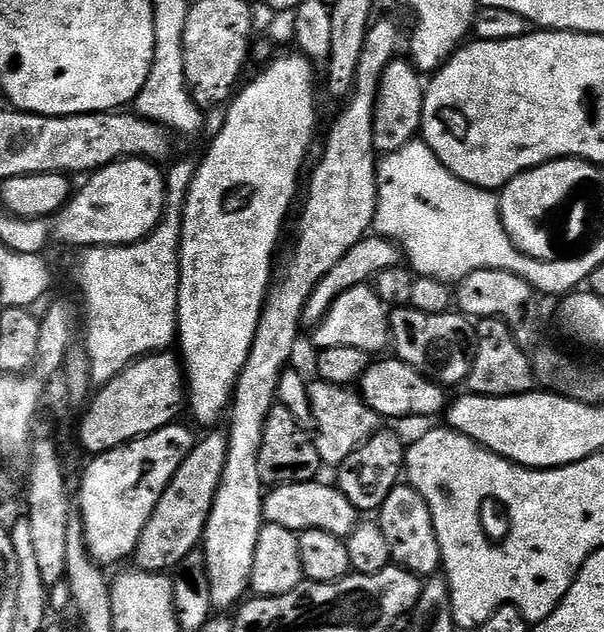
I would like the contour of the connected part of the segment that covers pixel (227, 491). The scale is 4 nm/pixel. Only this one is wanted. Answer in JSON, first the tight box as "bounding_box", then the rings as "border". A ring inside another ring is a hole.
{"bounding_box":[201,18,399,612],"border":[[[383,18],[372,21],[371,27],[367,29],[365,36],[365,44],[361,47],[361,61],[357,64],[357,76],[355,77],[355,89],[351,91],[346,99],[343,111],[339,114],[339,119],[331,126],[331,131],[327,134],[327,147],[323,150],[323,155],[319,158],[319,163],[315,166],[315,171],[311,174],[311,183],[307,186],[307,199],[303,202],[303,211],[299,214],[299,227],[295,230],[295,247],[291,250],[291,255],[283,262],[283,267],[278,267],[277,273],[274,275],[271,283],[271,288],[267,292],[267,300],[263,304],[261,312],[261,320],[257,324],[257,332],[253,340],[253,348],[249,352],[249,360],[245,360],[245,368],[241,372],[241,376],[235,385],[235,393],[233,401],[229,407],[229,419],[231,418],[231,430],[226,431],[227,443],[229,444],[229,452],[225,458],[225,472],[221,472],[221,484],[217,488],[217,496],[213,500],[213,508],[211,515],[207,521],[207,527],[203,533],[201,549],[205,560],[207,561],[207,571],[209,572],[209,584],[211,592],[211,605],[216,611],[227,612],[227,609],[238,607],[244,601],[245,595],[251,589],[251,573],[253,572],[253,552],[257,552],[257,536],[261,532],[264,524],[263,517],[263,500],[265,497],[265,487],[261,480],[261,468],[259,467],[259,453],[261,452],[261,436],[265,436],[265,420],[269,416],[269,412],[277,404],[277,395],[279,393],[279,381],[284,370],[288,369],[291,358],[291,353],[295,350],[295,341],[299,338],[299,330],[303,326],[303,313],[305,312],[305,304],[309,300],[309,296],[313,296],[313,288],[317,288],[317,284],[321,284],[321,280],[329,272],[329,268],[333,268],[333,264],[337,264],[337,260],[341,260],[341,256],[345,256],[345,252],[349,252],[349,248],[353,248],[353,244],[357,244],[362,238],[368,237],[369,231],[375,225],[375,209],[379,203],[379,180],[377,177],[377,151],[373,144],[373,112],[374,105],[377,104],[378,85],[381,84],[382,73],[385,72],[391,61],[397,58],[399,50],[399,26],[395,22],[390,22],[389,19]]]}

